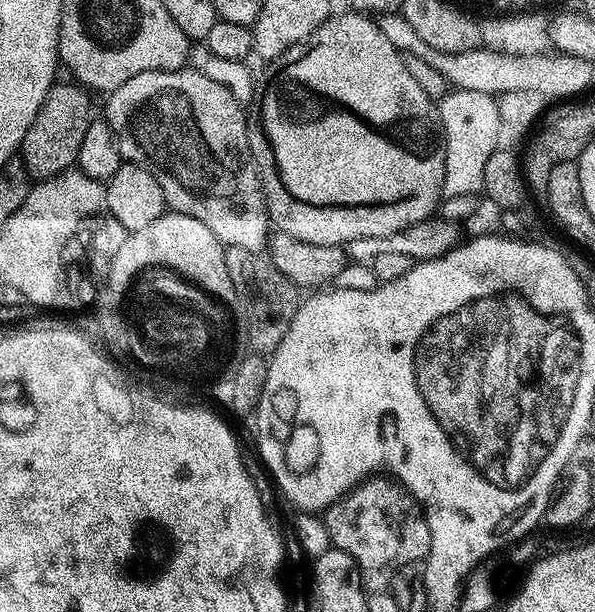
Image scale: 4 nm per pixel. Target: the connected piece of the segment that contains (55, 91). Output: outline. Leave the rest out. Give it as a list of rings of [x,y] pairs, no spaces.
[[[76,83],[60,84],[53,84],[46,99],[42,99],[42,107],[38,107],[38,115],[34,115],[34,123],[30,123],[30,131],[26,131],[18,150],[32,179],[53,177],[73,168],[78,162],[78,151],[82,151],[82,138],[94,119],[89,90]]]

